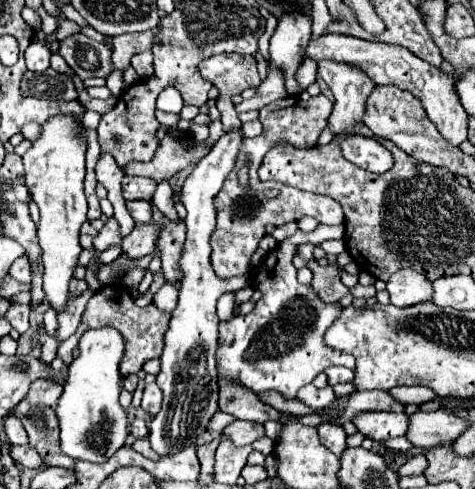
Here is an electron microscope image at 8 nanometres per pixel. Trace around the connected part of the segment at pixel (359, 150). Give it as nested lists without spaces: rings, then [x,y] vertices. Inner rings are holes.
[[[349,135],[341,141],[341,153],[353,165],[371,171],[385,173],[393,167],[393,155],[379,141],[363,135]]]

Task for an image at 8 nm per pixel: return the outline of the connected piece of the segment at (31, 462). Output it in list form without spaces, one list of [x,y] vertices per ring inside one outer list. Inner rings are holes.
[[[13,445],[11,455],[13,455],[13,461],[17,465],[27,467],[27,469],[41,469],[45,465],[41,455],[33,447],[29,447],[29,445]]]

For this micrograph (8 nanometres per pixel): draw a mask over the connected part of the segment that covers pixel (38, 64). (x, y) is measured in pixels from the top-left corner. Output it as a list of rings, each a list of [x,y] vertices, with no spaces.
[[[33,41],[25,51],[25,61],[27,61],[29,71],[45,71],[45,69],[49,69],[49,57],[51,57],[49,47],[39,43],[39,41]]]

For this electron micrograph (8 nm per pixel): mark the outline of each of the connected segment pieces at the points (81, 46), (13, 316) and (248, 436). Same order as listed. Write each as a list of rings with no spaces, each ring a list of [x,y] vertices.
[[[83,33],[61,41],[59,55],[77,73],[77,77],[81,77],[81,81],[89,77],[107,77],[113,71],[111,51]]]
[[[11,305],[5,317],[17,333],[23,335],[29,329],[29,305]]]
[[[233,421],[231,425],[227,425],[227,429],[223,431],[235,445],[247,445],[247,443],[255,443],[257,439],[261,439],[265,435],[263,425],[253,423],[253,421]]]

